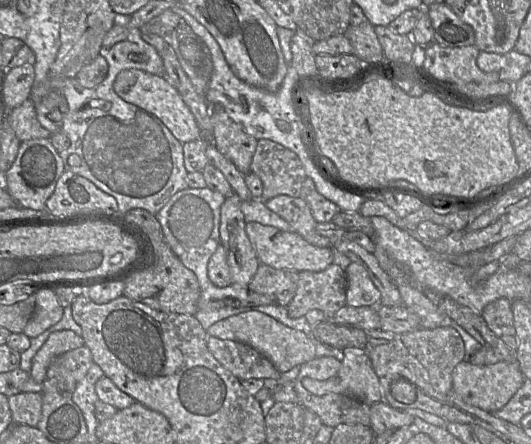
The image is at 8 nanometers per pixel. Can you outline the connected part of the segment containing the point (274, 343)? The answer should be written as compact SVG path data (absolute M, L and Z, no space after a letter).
M247 311L232 315L214 323L207 330L208 336L238 341L247 344L271 361L275 368L284 373L316 357L316 344L312 336L290 328L269 315L259 311Z

